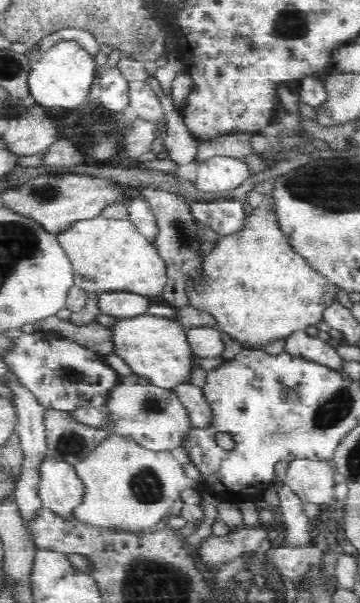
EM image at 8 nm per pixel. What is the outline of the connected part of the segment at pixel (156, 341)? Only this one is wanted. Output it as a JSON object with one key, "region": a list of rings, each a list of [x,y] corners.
{"region":[[[151,313],[139,317],[117,319],[112,327],[116,354],[130,366],[133,373],[146,377],[150,385],[174,390],[179,385],[191,385],[191,373],[199,358],[191,347],[188,328],[177,320]]]}

